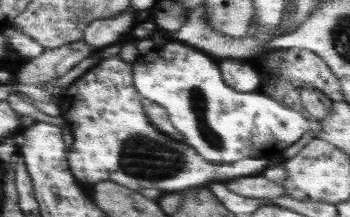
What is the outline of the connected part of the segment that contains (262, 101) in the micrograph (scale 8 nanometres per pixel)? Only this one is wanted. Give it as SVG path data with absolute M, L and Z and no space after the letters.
M170 38L169 41L148 53L139 53L132 62L132 79L142 98L151 99L165 108L169 120L183 134L184 142L197 150L211 164L232 164L244 158L273 159L281 156L285 148L295 144L309 132L309 119L286 104L267 96L264 91L238 91L223 81L219 66L207 54L195 47Z

